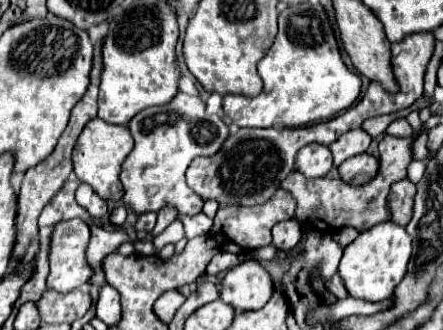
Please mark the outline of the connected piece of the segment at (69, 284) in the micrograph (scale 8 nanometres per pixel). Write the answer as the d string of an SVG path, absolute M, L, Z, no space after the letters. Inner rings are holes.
M70 219L56 225L50 245L48 289L68 293L94 275L86 261L88 241L90 227L82 219Z

